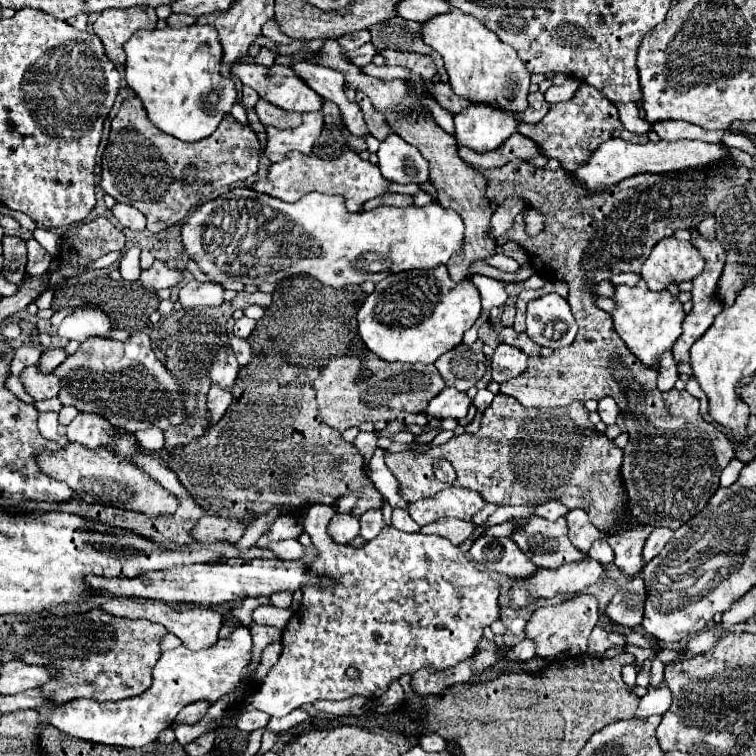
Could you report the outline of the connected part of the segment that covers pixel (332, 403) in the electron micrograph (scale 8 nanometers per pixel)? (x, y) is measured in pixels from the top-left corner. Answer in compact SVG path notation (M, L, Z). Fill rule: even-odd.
M374 354L372 364L368 364L368 376L362 378L360 374L354 374L354 366L356 362L348 360L344 364L344 370L338 370L338 358L334 358L314 380L320 416L328 426L336 428L338 432L360 426L362 422L390 422L396 420L400 412L420 414L426 410L426 404L444 388L444 380L434 364L384 362Z

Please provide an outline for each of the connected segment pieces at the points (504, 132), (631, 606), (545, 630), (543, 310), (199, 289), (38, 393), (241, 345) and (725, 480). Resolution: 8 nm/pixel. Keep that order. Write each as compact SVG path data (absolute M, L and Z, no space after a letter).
M470 104L454 116L456 142L476 152L496 150L508 136L516 132L518 116L490 104Z
M640 576L632 578L626 582L616 594L614 600L608 604L606 614L622 626L640 626L642 616L644 616L644 600L646 600L646 590L644 590L644 580Z
M588 594L566 600L566 602L556 604L556 606L538 608L526 624L526 638L536 644L536 656L552 660L560 652L566 652L566 650L570 650L572 654L584 654L588 648L586 646L588 634L592 632L592 628L598 622L596 610L598 610L598 602L594 596L588 596Z
M546 294L528 302L526 334L544 348L564 348L576 338L576 320L570 306L558 294Z
M192 280L180 288L180 304L184 308L220 306L222 302L224 302L224 288L216 282L202 284L198 280Z
M34 366L26 368L24 374L20 376L26 392L34 398L34 400L48 400L48 398L56 398L60 392L60 378L56 374L40 374Z
M232 338L230 340L230 346L234 350L234 356L238 358L238 364L244 366L244 364L250 364L252 360L252 350L250 350L250 344L244 340L244 338Z
M734 458L724 470L722 470L722 476L720 476L720 486L730 486L732 482L736 482L738 480L738 474L740 474L740 470L742 470L742 462L738 460L738 458Z

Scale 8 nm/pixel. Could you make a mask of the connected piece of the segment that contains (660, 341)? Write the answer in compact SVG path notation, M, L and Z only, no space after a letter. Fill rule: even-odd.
M640 280L634 286L618 284L614 288L612 300L616 302L616 310L610 314L614 322L614 330L624 340L628 350L636 354L644 366L652 368L656 362L660 362L662 354L674 346L678 336L682 334L682 322L684 322L684 310L676 296L666 292L652 292L646 288L646 284Z

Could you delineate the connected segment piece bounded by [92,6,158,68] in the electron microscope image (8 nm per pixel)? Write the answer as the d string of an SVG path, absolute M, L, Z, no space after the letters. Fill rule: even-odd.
M122 8L122 10L106 10L100 12L96 22L92 24L96 36L102 40L106 56L114 62L116 68L124 68L124 42L140 28L154 30L158 16L154 8Z

